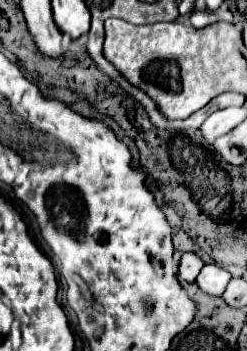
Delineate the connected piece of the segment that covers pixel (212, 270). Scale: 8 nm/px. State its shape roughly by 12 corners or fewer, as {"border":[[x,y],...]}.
{"border":[[205,264],[197,286],[209,296],[221,296],[231,274],[217,264]]}

